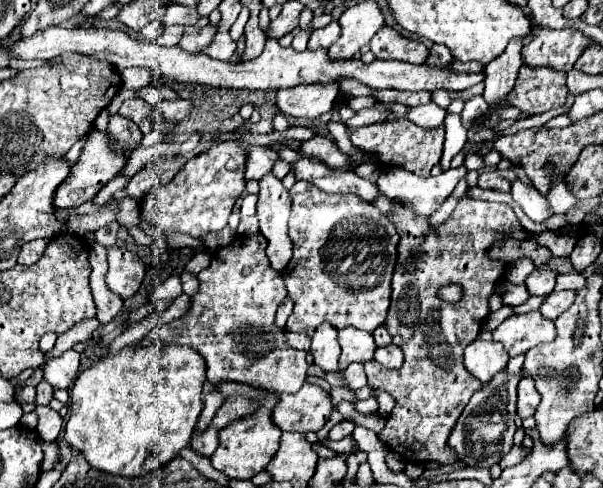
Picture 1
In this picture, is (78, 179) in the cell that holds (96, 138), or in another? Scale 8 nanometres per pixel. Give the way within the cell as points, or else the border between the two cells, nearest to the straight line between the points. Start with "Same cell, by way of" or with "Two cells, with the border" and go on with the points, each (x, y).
Same cell, by way of (89, 159)

